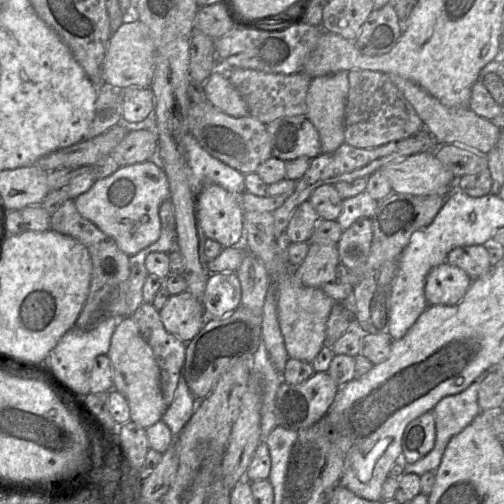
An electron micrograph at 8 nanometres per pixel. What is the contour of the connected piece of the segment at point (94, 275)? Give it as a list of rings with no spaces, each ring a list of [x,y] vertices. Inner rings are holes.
[[[68,199],[51,215],[51,230],[70,236],[82,243],[89,251],[92,262],[90,288],[85,304],[76,320],[75,327],[84,331],[91,331],[109,318],[123,318],[127,316],[126,295],[130,264],[125,254],[116,242],[100,230],[94,223],[85,219],[77,211],[73,199]]]

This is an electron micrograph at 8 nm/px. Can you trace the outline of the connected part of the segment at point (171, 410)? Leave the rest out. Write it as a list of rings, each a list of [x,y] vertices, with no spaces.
[[[182,368],[182,375],[179,379],[178,386],[174,393],[173,401],[167,407],[161,418],[161,420],[169,427],[171,433],[174,436],[174,440],[180,434],[184,426],[187,424],[187,422],[190,420],[200,401],[201,400],[196,399],[190,392],[187,383],[183,377],[183,368]]]

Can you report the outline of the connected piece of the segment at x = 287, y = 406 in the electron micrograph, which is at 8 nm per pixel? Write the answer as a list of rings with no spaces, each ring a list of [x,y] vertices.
[[[315,372],[300,384],[282,382],[276,393],[277,424],[298,431],[320,421],[340,386],[328,372]]]

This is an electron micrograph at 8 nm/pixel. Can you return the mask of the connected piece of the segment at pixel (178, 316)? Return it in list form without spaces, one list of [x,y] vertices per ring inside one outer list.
[[[188,291],[171,295],[159,314],[165,329],[184,343],[197,335],[208,318],[202,301]]]

